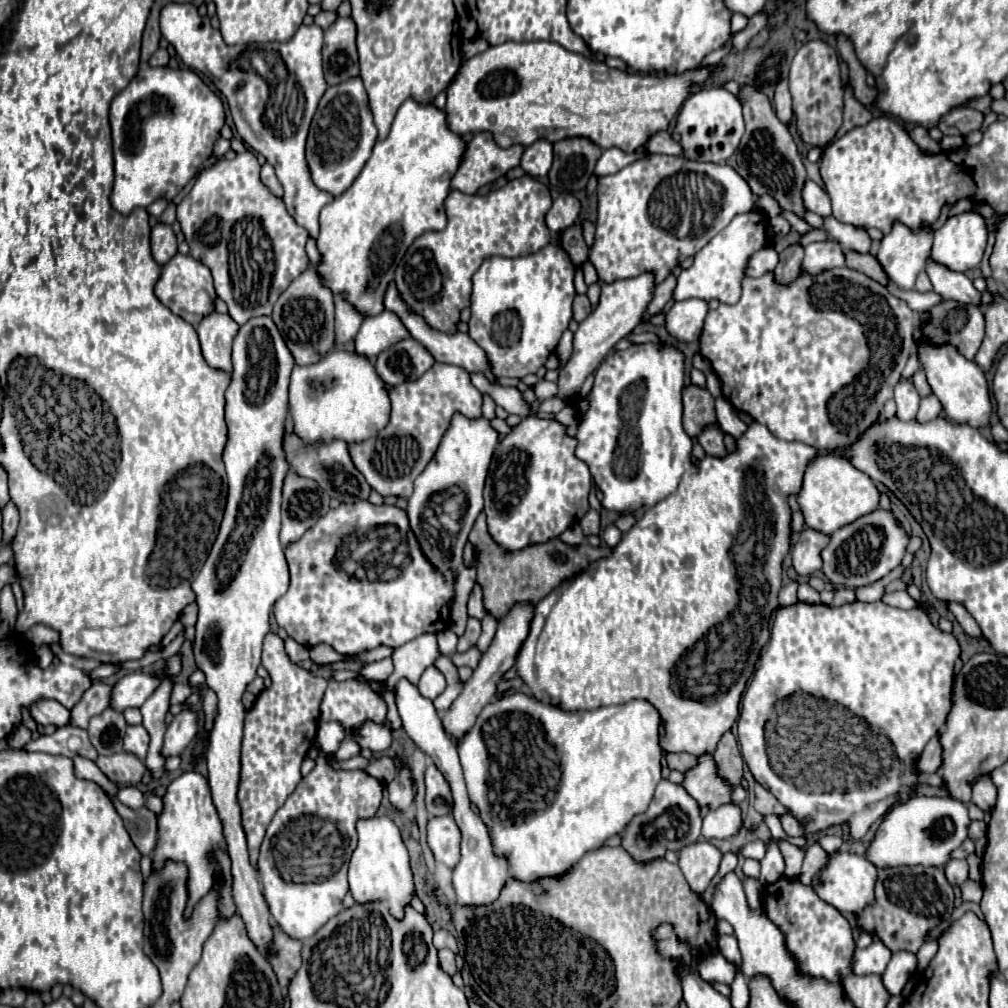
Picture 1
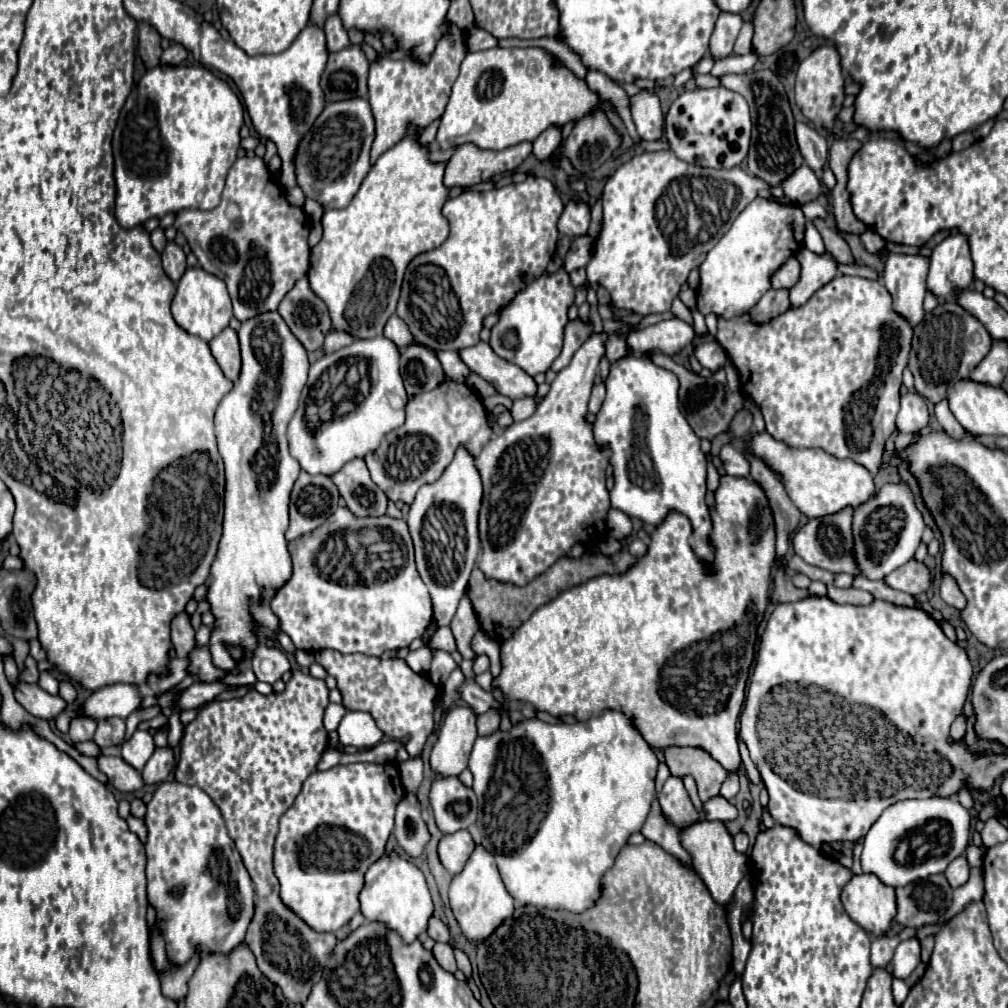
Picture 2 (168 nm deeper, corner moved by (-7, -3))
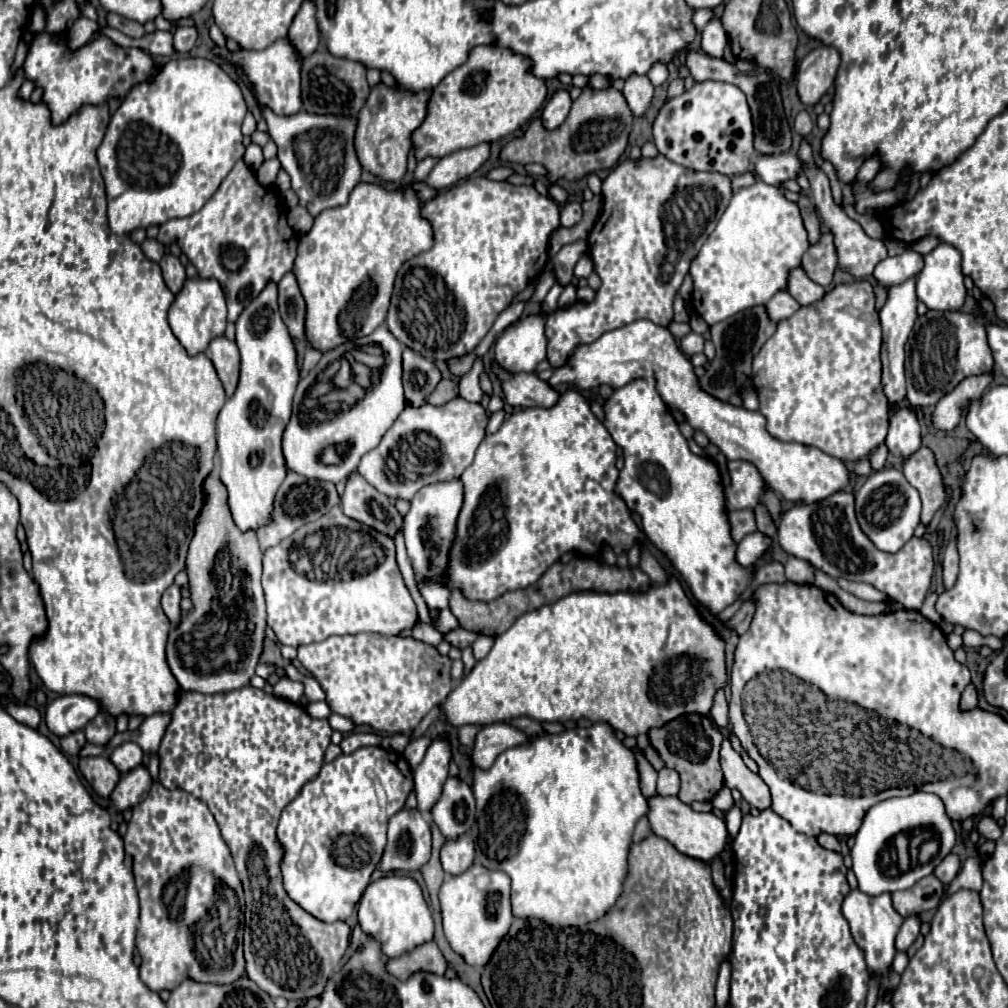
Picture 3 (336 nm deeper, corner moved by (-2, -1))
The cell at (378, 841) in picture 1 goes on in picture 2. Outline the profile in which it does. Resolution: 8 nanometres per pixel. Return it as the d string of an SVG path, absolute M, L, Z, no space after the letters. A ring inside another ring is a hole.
M391 850L367 868L363 880L365 882L359 892L359 902L361 912L367 920L383 920L387 928L395 928L403 936L405 944L411 944L425 932L427 920L433 914L433 900L423 872L413 862L401 858L395 850Z

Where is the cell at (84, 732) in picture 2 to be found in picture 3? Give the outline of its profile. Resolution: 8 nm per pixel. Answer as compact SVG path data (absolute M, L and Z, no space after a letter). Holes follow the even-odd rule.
M74 732L70 736L60 738L62 752L66 752L66 754L80 754L80 750L84 748L84 744L86 744L86 738L84 738L82 732Z

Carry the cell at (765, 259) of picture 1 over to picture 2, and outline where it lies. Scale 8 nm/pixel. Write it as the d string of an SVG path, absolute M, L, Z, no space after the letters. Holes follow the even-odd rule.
M791 256L785 264L779 266L777 272L771 276L771 288L791 288L799 280L799 262Z

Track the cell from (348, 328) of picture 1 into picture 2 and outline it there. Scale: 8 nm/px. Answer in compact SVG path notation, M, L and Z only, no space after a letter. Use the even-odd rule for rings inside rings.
M331 330L329 334L327 334L327 338L325 338L325 352L335 352L335 350L339 350L339 348L345 348L345 346L349 346L349 344L353 344L357 338L353 338L351 334L347 334L347 332L343 332L343 330Z

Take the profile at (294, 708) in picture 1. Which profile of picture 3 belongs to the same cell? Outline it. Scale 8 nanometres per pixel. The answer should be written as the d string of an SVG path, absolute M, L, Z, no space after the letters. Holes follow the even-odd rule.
M252 686L226 694L200 694L188 690L182 690L180 694L178 706L172 710L172 720L158 748L160 784L166 788L182 788L202 800L214 814L222 838L232 852L244 886L244 914L250 930L246 932L244 942L246 974L272 998L284 996L286 1000L306 1000L310 996L318 996L350 946L352 928L340 920L328 924L314 918L286 894L280 874L284 850L276 838L276 826L282 810L300 794L302 786L318 776L324 764L324 752L330 744L332 728L328 720L312 718L302 706L268 696L264 690Z

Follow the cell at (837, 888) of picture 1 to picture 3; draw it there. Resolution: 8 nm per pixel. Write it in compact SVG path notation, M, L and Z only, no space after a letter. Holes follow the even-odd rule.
M852 890L842 904L842 912L844 912L844 918L850 924L850 930L852 930L856 944L864 952L870 976L874 976L878 980L882 976L888 976L892 972L892 960L894 960L894 954L896 954L894 940L896 940L896 934L898 934L898 930L904 922L904 918L894 910L890 894L868 896L868 894L862 894L860 890Z

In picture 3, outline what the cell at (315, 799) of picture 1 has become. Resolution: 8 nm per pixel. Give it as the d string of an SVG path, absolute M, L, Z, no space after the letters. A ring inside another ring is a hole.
M382 746L358 748L352 754L342 754L336 760L326 762L316 780L306 784L298 798L284 808L278 824L278 840L284 848L282 876L288 896L322 922L346 920L354 912L362 892L370 884L370 876L376 864L380 862L382 850L386 846L388 820L404 808L406 798L412 790L414 770L410 768L410 764L402 754L384 750Z

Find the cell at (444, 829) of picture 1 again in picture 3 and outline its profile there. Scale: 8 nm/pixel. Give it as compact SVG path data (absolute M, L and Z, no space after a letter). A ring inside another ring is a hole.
M466 836L448 840L440 852L440 860L444 870L452 876L466 872L474 862L474 842L470 842Z

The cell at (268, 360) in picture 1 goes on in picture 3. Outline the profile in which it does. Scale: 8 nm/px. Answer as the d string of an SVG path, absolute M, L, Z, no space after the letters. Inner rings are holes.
M268 282L236 320L236 344L242 356L240 382L216 418L220 480L228 488L230 512L240 530L256 530L266 524L274 494L286 478L280 440L292 414L298 366L296 350L280 318L276 298L276 282Z

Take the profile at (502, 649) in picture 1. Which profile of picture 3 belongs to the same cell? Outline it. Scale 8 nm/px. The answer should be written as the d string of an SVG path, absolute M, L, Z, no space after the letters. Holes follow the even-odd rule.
M432 740L422 764L414 770L414 792L420 812L430 812L442 794L442 786L448 778L448 762L452 758L450 744L446 740Z

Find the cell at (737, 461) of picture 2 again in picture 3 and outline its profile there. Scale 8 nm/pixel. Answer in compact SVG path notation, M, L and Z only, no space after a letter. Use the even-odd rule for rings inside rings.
M732 460L728 462L728 472L732 478L732 484L726 488L728 510L754 508L768 488L758 468L744 460Z

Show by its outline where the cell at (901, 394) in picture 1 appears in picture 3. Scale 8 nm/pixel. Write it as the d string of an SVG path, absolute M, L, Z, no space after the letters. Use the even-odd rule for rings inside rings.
M894 410L894 414L890 416L890 430L884 444L890 454L902 458L910 458L920 448L920 424L912 410Z

